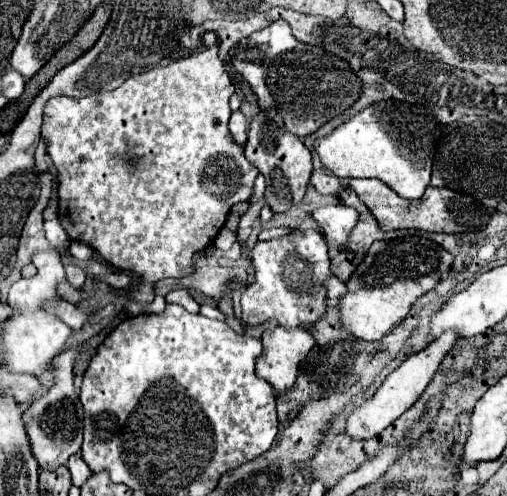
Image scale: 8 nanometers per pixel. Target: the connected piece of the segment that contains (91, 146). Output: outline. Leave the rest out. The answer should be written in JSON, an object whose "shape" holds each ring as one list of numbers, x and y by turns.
{"shape":[[206,33,202,43,204,43,204,47,196,55,175,59,170,65,156,65,148,71,132,75,114,91,96,93,96,95,88,95,88,97,58,95,58,97,48,99,48,103,44,107,42,139,46,141,46,151,52,157,52,163,58,171,58,219,72,241,90,245,110,265,132,271,140,277,140,283,130,293,130,299,140,305,148,305,154,299,154,287,144,287,144,285,154,285,156,281,166,279,166,277,180,279,180,277,188,277,194,273,194,257,198,253,202,253,214,241,214,237,226,223,230,207,234,203,242,203,242,201,250,199,254,179,258,175,256,167,252,167,252,163,248,163,248,159,244,157,244,147,238,145,228,131,228,119,230,119,228,99,234,93,234,85,232,85,228,73,224,71,224,63,218,59,216,35]]}

